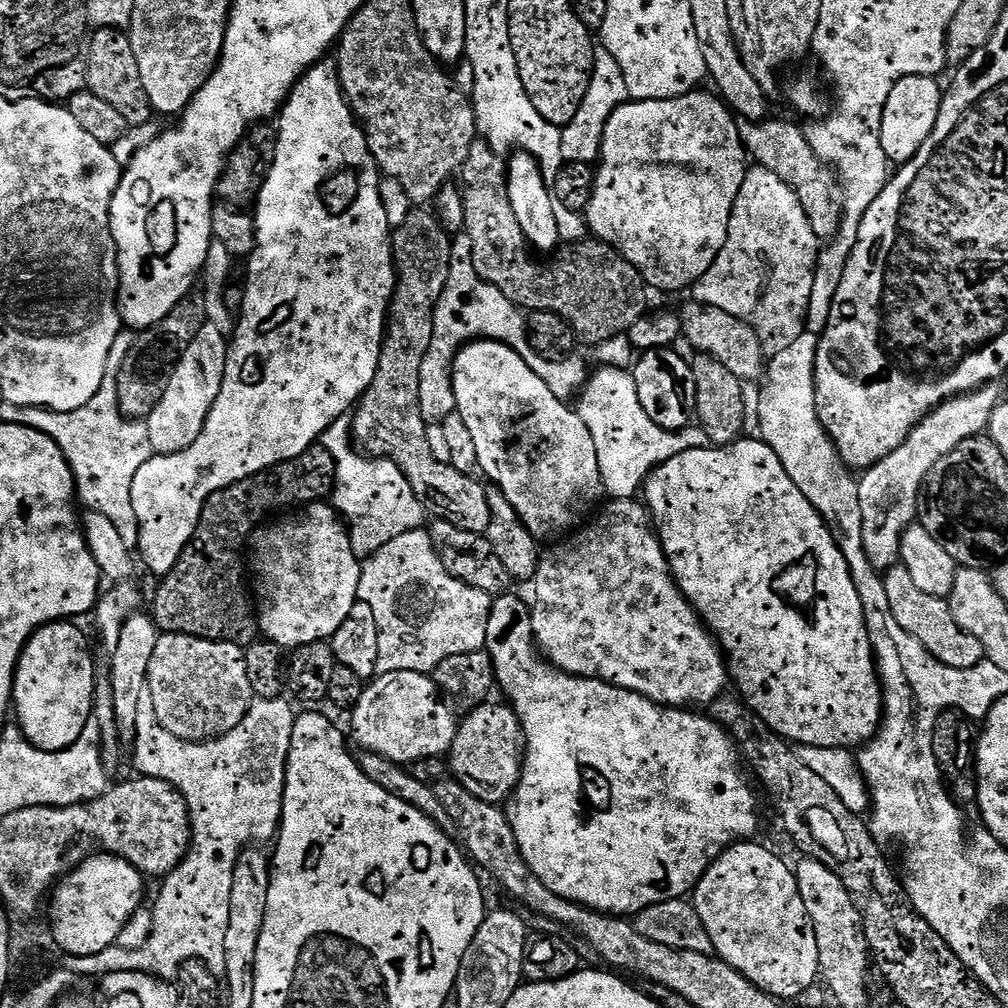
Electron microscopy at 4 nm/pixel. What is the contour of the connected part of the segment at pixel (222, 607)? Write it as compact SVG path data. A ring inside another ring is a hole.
M317 442L311 448L307 448L302 454L298 454L298 458L290 458L283 460L280 464L270 466L266 470L262 470L253 476L242 478L238 482L234 482L230 486L226 486L222 490L218 490L214 494L208 496L208 501L204 503L202 514L198 518L198 526L194 530L194 534L190 538L190 542L182 550L182 554L178 558L176 565L171 568L167 574L159 581L160 589L156 592L156 601L152 604L150 615L156 621L156 627L161 633L167 634L173 632L174 634L182 634L183 636L193 636L194 638L202 638L203 640L217 640L218 642L226 642L227 644L238 644L247 646L256 643L258 637L261 635L259 623L256 619L254 611L254 600L248 592L244 589L244 580L246 584L246 552L244 556L244 547L249 547L250 541L253 539L254 533L257 531L256 524L260 524L267 518L271 512L276 512L279 508L288 508L291 504L295 506L303 506L306 504L315 504L317 502L324 502L331 497L336 486L336 463L334 458L330 458L330 450L326 450L323 443Z

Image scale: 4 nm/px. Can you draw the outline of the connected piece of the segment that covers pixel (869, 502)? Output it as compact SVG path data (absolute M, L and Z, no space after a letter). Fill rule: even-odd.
M996 382L985 384L975 392L953 396L951 400L939 404L929 416L922 418L922 422L918 422L914 426L914 430L908 435L906 442L902 442L902 446L898 446L898 450L894 450L894 454L886 454L886 458L882 458L882 462L878 462L872 468L863 469L858 480L858 498L862 502L862 542L866 542L866 558L870 558L870 562L878 570L887 570L899 561L900 543L904 537L904 531L912 527L917 519L920 506L920 487L924 484L924 478L928 472L934 470L934 466L938 462L942 462L942 458L946 458L946 454L950 454L950 450L954 450L954 446L958 446L966 438L981 435L991 425L992 411L1002 400L1000 386Z

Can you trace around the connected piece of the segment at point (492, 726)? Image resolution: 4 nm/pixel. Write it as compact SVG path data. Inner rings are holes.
M485 702L477 704L475 708L467 713L468 717L463 717L456 729L456 737L451 748L446 753L446 764L451 775L474 798L482 798L482 802L503 805L511 797L512 791L518 786L522 766L524 765L524 731L520 725L520 719L516 711L507 703L492 704Z

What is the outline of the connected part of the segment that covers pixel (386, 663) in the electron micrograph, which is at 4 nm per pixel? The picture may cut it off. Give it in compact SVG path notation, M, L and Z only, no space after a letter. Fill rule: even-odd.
M427 531L398 534L394 542L386 542L382 550L367 557L360 570L358 600L359 603L370 606L370 610L374 610L374 622L378 622L377 673L432 674L437 666L446 662L446 658L478 652L486 645L486 622L490 618L493 597L474 586L466 586L466 582L449 574L432 548L432 539L428 537Z

